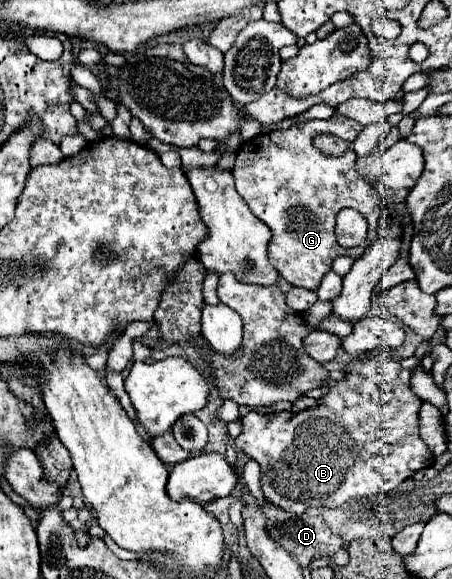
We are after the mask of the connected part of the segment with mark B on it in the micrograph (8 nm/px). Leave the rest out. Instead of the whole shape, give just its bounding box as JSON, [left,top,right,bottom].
[234,352,434,514]

